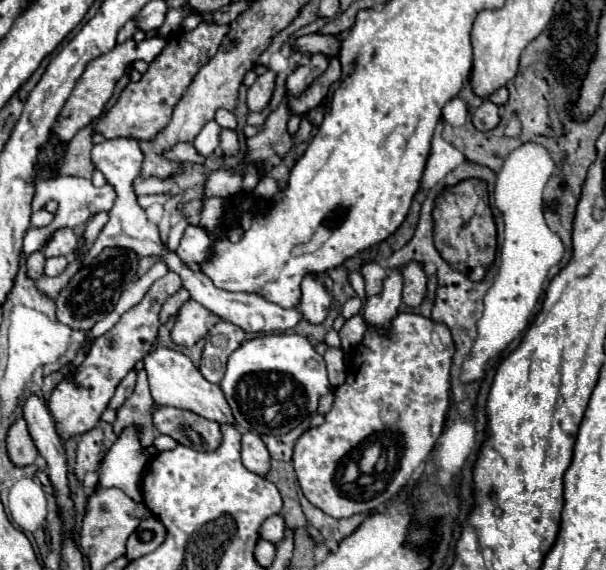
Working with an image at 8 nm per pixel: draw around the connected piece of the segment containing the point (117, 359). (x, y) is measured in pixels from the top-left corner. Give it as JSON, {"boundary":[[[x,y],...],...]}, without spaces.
{"boundary":[[[168,272],[166,276],[158,278],[150,286],[150,290],[144,294],[144,298],[136,306],[132,306],[128,312],[124,312],[118,324],[92,344],[88,356],[78,366],[78,370],[70,378],[64,378],[54,388],[48,408],[62,440],[80,436],[98,424],[120,380],[134,368],[138,360],[142,360],[150,352],[160,328],[160,320],[158,320],[160,308],[166,302],[166,298],[176,294],[180,288],[182,288],[182,280],[176,272]]]}

